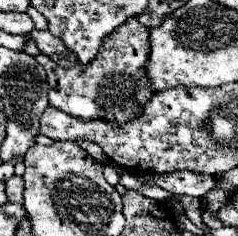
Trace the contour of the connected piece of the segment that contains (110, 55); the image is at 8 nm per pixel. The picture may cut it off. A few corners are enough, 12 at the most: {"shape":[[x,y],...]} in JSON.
{"shape":[[133,16],[89,64],[45,54],[49,104],[123,124],[153,96]]}

